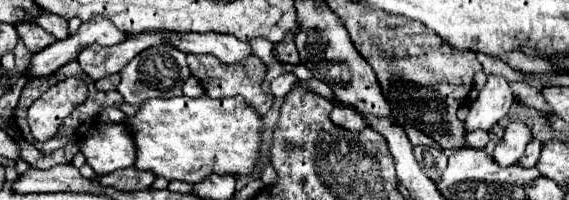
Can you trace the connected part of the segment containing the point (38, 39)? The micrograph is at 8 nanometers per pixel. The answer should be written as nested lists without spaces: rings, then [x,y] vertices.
[[[16,24],[16,32],[22,38],[22,42],[26,44],[26,48],[34,54],[56,42],[56,38],[52,34],[48,34],[46,30],[42,30],[40,26],[34,26],[34,24]]]

